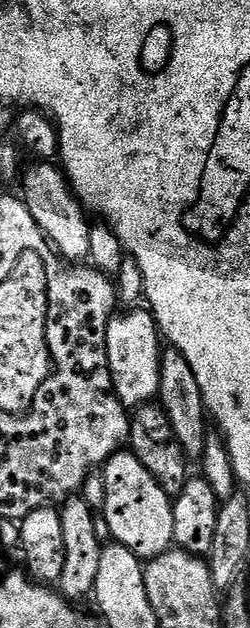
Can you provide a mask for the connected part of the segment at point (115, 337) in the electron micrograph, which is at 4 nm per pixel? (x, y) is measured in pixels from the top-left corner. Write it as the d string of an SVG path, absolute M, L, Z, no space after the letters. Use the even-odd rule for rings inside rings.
M130 307L114 315L107 325L107 357L119 403L127 411L149 405L160 391L160 359L164 348L158 322L146 307Z

